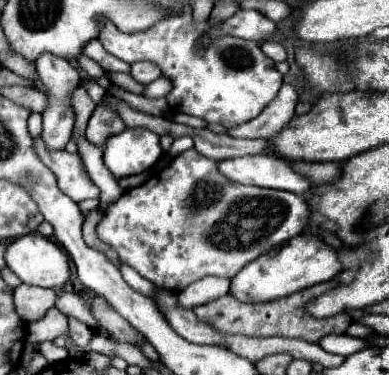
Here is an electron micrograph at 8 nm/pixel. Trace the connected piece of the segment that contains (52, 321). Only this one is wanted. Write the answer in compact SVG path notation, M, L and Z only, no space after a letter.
M54 311L48 312L42 320L28 324L26 330L26 340L32 344L42 344L47 340L52 341L58 336L64 334L66 338L66 350L72 350L72 338L68 335L67 317Z

